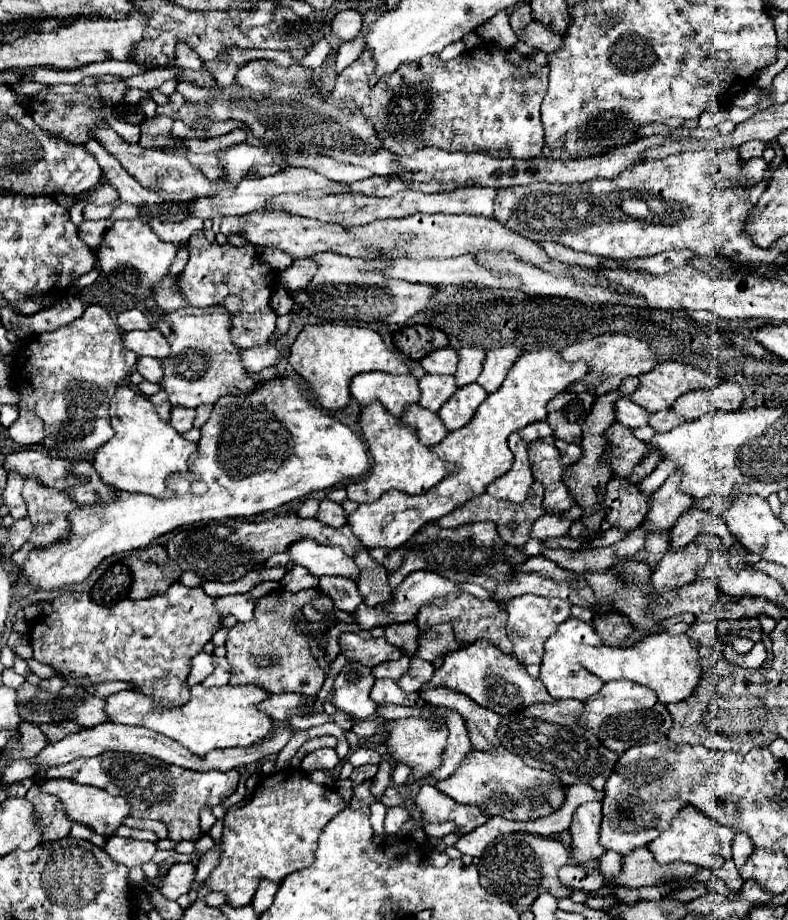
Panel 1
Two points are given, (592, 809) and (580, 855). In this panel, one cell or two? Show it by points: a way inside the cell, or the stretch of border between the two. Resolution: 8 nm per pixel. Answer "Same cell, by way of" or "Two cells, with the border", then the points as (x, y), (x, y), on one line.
Same cell, by way of (587, 832)

